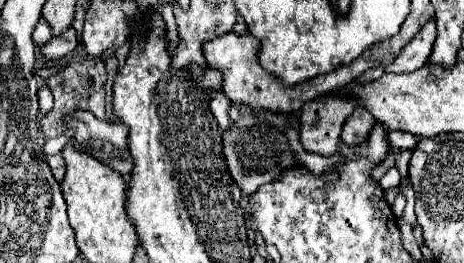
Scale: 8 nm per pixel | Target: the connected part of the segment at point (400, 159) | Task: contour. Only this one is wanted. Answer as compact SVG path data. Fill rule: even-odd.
M400 150L398 154L396 154L396 168L400 170L400 174L402 174L402 178L408 174L406 170L408 170L408 160L410 160L410 156L412 156L412 152L414 150Z

